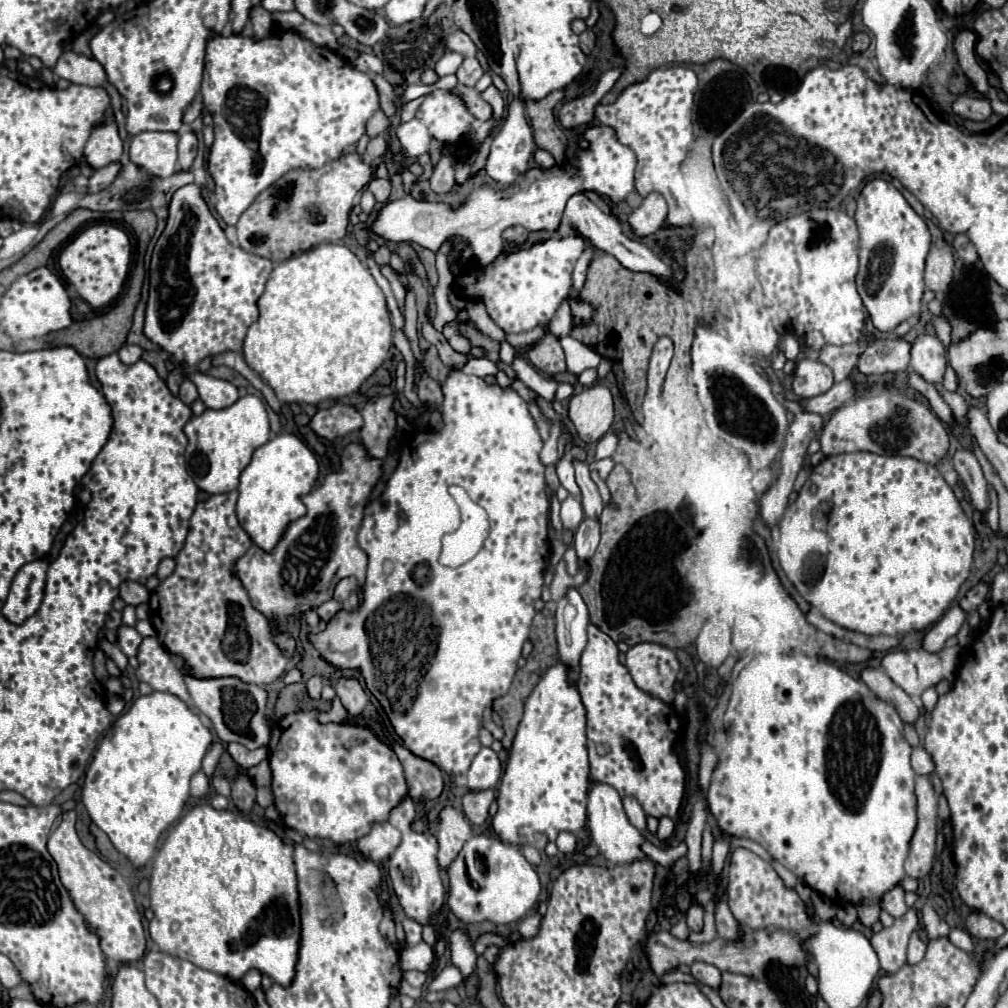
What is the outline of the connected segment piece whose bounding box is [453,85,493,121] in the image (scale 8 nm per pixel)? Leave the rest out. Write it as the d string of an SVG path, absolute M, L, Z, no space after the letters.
M457 85L453 89L453 93L459 93L459 97L463 97L463 101L467 101L467 109L471 109L471 113L479 121L489 121L493 117L491 105L479 97L479 91L469 89L469 87L463 87L463 85Z

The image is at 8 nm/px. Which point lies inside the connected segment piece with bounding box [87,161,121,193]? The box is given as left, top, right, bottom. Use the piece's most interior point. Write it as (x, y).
(103, 177)

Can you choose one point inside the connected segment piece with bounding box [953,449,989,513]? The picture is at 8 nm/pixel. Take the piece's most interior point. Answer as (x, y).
(965, 463)

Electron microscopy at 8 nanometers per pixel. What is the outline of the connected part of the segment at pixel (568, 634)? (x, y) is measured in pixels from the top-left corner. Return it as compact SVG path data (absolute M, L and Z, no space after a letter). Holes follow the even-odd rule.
M571 587L565 597L559 599L559 613L557 613L557 643L559 643L559 659L571 667L569 671L569 679L577 681L579 675L579 653L585 649L587 643L587 625L589 625L589 613L587 613L587 605L581 597L581 593ZM565 605L573 605L577 609L575 619L571 621L569 627L565 627L563 623L563 607Z

